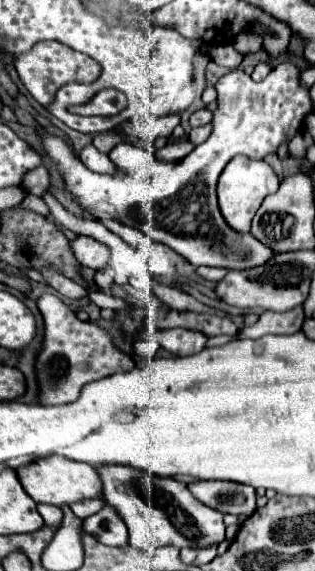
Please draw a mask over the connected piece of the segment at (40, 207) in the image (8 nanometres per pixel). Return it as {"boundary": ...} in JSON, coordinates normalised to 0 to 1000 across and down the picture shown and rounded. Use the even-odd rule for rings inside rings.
{"boundary":[[[86,342],[86,345],[73,349],[67,363],[79,363],[79,366],[105,366],[111,373],[130,373],[130,377],[143,377],[143,380],[156,377],[156,366],[149,366],[143,352],[137,352],[130,345],[117,345],[117,342]]]}

